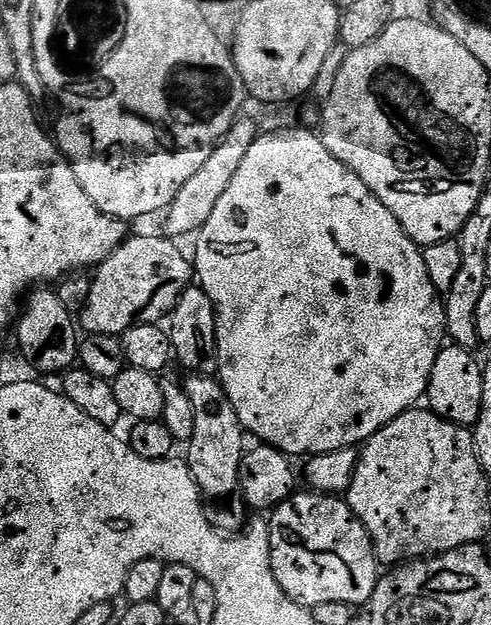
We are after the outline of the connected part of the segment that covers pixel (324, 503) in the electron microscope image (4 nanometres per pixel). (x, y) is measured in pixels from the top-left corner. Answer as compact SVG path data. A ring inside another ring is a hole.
M296 492L286 498L269 514L271 527L271 567L277 584L299 606L340 603L356 608L363 605L377 588L381 577L381 563L375 557L371 537L363 522L351 511L351 505L333 494Z

